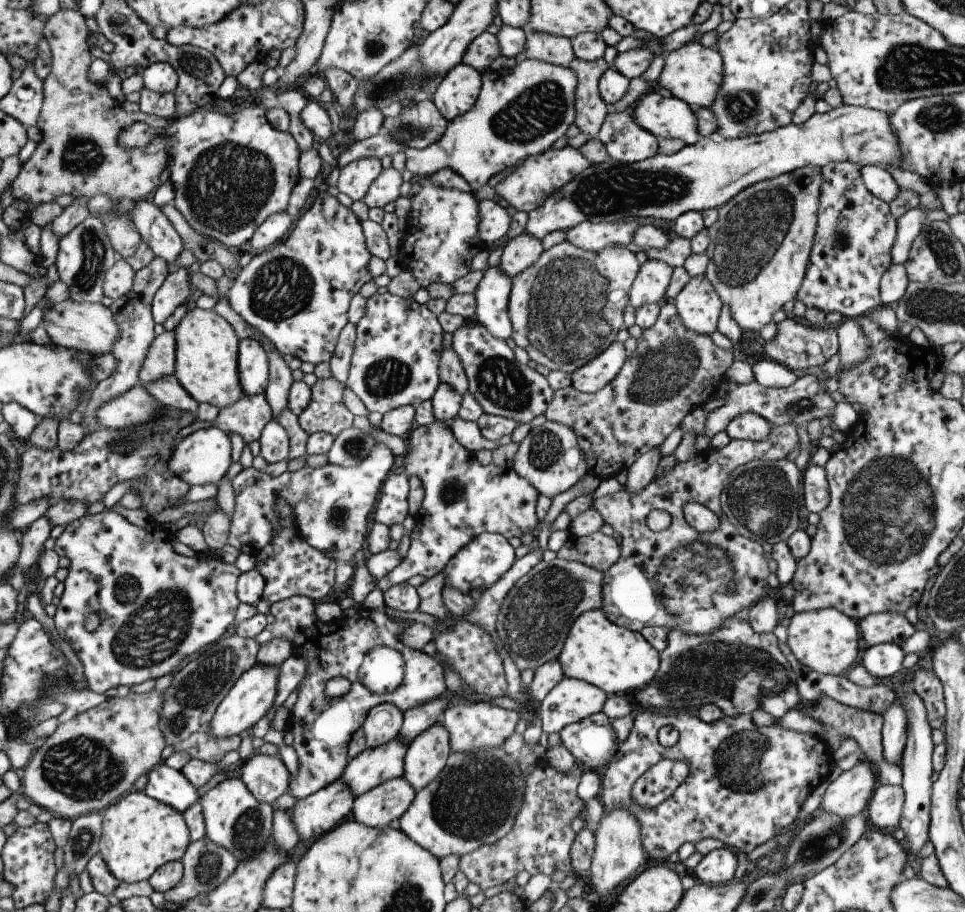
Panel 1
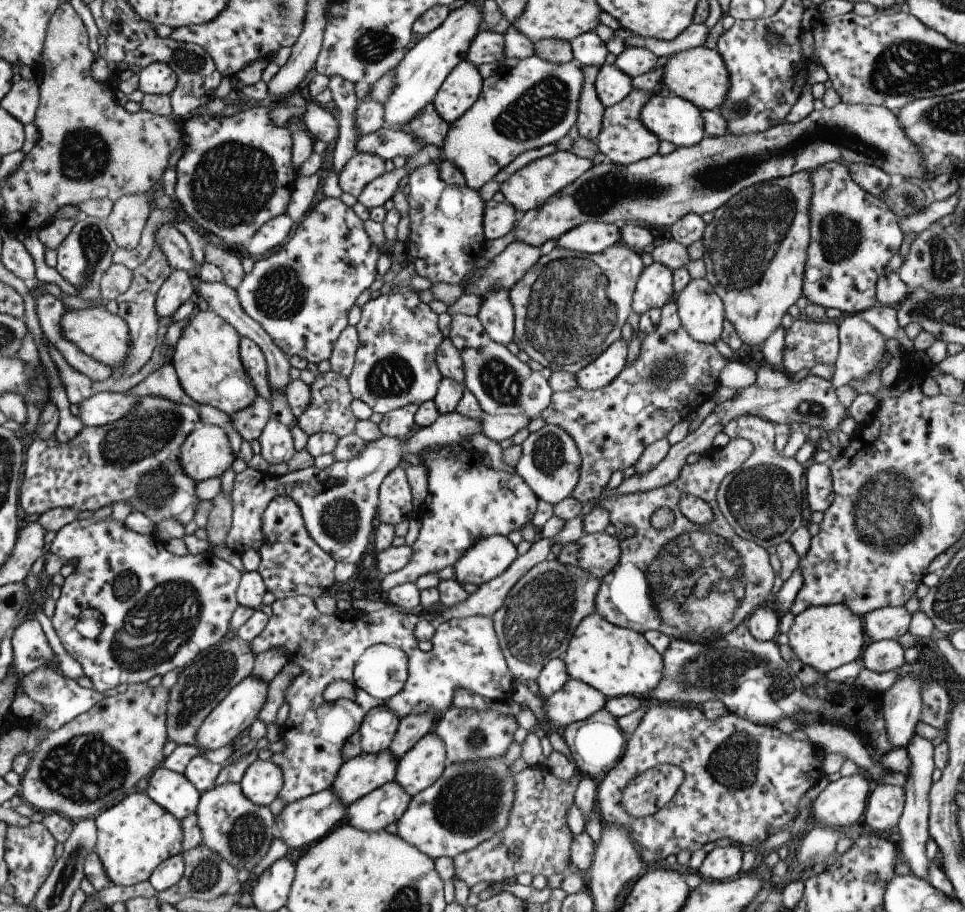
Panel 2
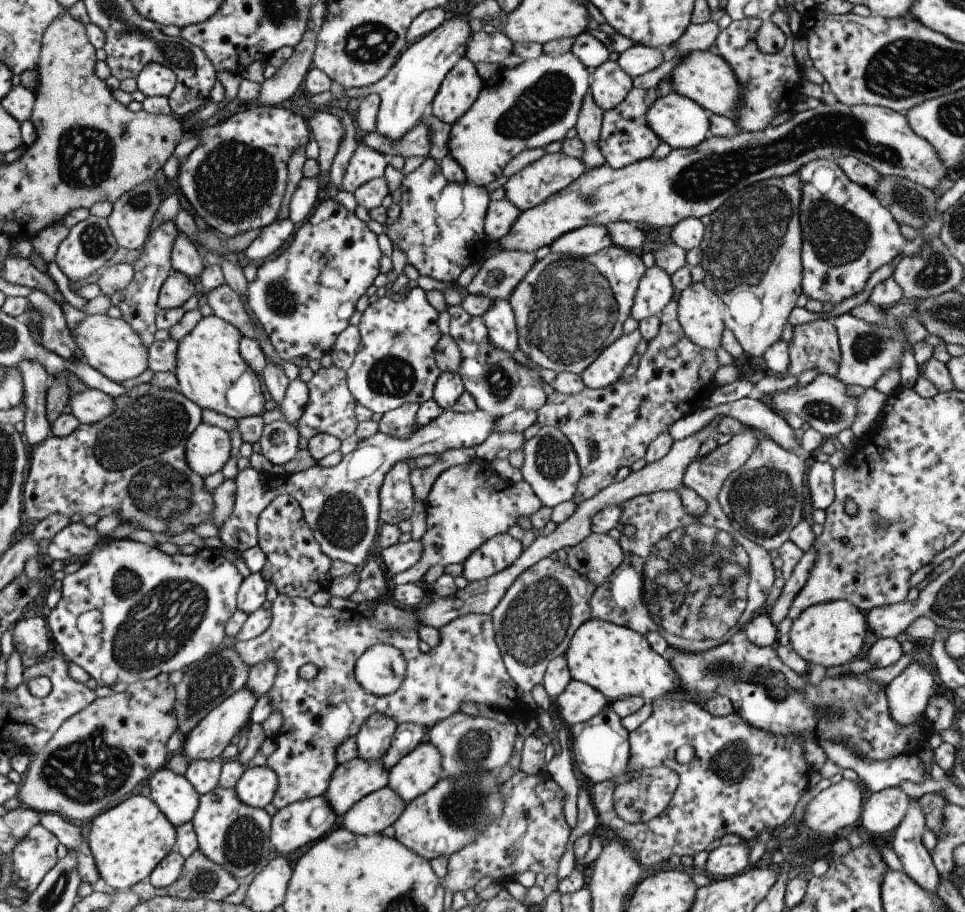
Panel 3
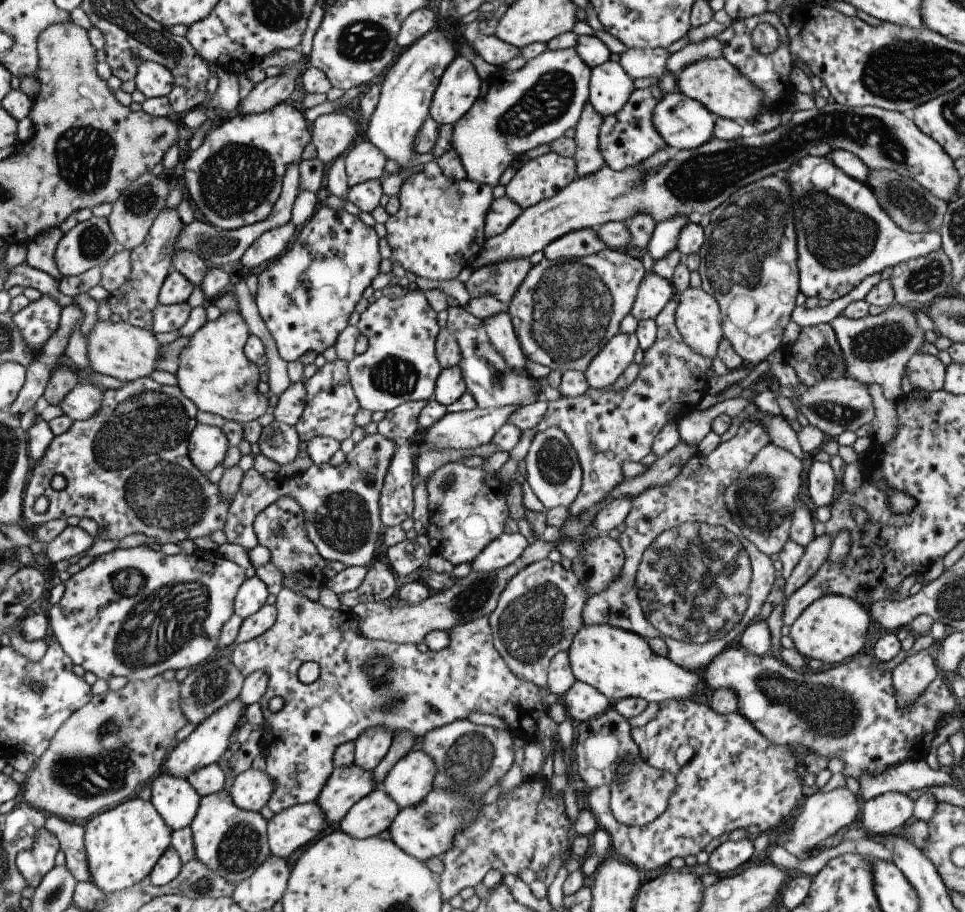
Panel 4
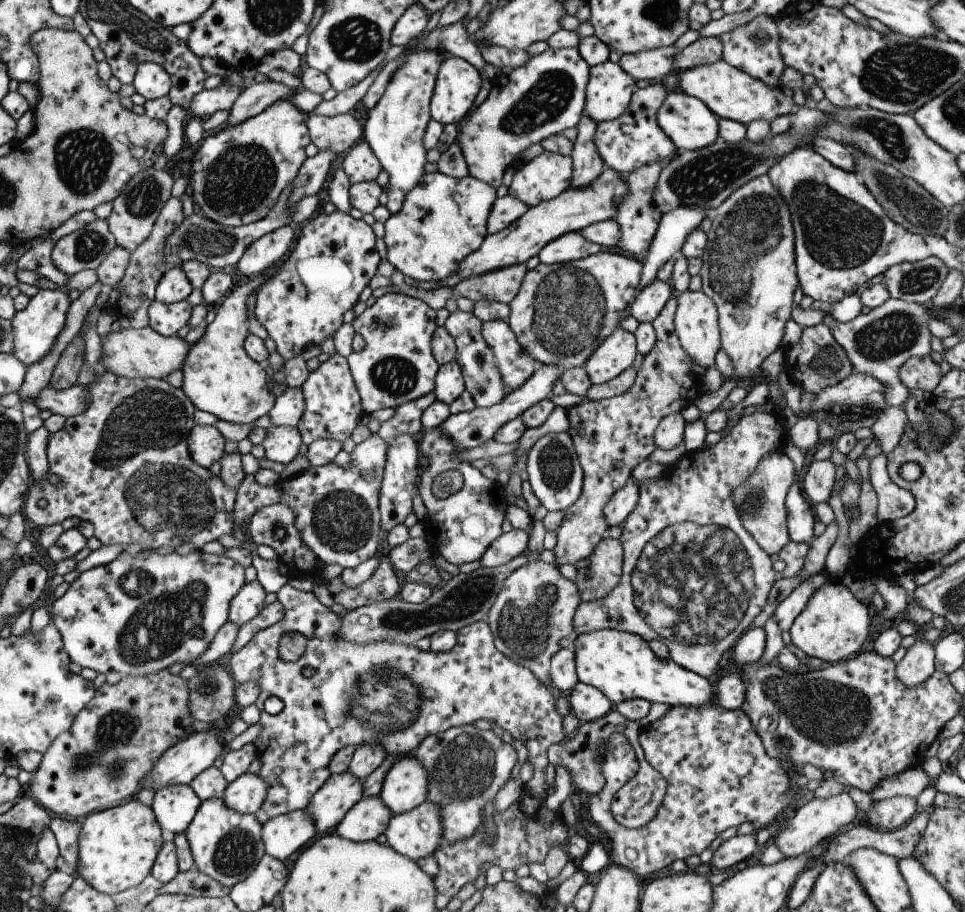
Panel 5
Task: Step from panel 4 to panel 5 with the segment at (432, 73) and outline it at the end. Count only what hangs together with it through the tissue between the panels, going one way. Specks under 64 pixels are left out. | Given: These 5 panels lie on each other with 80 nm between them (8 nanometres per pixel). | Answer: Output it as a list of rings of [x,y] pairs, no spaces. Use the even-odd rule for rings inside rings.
[[[413,49],[393,71],[381,98],[370,108],[363,124],[362,138],[374,152],[380,167],[388,174],[389,191],[386,209],[390,215],[399,212],[403,197],[418,183],[425,164],[423,133],[430,119],[430,98],[439,65],[447,56],[429,49]]]

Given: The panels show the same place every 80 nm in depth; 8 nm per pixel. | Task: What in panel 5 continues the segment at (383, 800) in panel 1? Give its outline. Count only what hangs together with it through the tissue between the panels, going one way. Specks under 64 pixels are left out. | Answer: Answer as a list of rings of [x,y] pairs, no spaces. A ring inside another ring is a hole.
[[[379,796],[361,797],[342,816],[334,833],[351,842],[374,841],[384,832],[391,816]]]

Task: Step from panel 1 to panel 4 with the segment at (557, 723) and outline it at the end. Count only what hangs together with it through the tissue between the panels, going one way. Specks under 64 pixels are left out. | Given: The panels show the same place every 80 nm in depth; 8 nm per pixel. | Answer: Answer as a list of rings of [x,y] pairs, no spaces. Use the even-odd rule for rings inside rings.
[[[576,681],[560,698],[566,717],[575,725],[603,714],[611,705],[607,698],[589,686]]]

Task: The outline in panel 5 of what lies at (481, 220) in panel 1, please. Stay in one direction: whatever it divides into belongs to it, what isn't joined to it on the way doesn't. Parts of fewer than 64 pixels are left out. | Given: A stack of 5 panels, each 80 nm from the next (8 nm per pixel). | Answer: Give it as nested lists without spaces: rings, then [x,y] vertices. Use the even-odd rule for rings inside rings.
[[[504,195],[493,201],[491,210],[486,220],[487,235],[503,230],[511,223],[514,223],[526,210],[526,204],[523,204],[515,197]]]

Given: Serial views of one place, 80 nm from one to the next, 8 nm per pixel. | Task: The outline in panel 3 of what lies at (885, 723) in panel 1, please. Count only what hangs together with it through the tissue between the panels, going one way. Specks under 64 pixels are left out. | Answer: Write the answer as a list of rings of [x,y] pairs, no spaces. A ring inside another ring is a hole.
[[[911,661],[889,684],[885,687],[885,700],[890,709],[891,720],[898,726],[909,726],[915,722],[917,716],[921,716],[927,702],[935,688],[931,672],[925,670],[918,661]]]

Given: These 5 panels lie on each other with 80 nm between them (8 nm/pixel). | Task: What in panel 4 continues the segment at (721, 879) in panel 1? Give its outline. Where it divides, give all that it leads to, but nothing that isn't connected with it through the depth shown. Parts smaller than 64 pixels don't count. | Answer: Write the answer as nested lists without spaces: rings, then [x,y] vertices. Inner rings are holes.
[[[746,837],[739,842],[715,843],[709,849],[709,861],[707,866],[717,876],[724,876],[747,862],[754,852],[752,838]]]

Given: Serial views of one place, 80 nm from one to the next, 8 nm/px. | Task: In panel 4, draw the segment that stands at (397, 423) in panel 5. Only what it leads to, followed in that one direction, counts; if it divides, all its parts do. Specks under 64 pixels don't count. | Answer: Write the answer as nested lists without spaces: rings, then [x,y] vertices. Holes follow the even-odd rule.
[[[427,400],[410,401],[393,408],[377,423],[377,433],[393,443],[413,440],[417,418]]]

